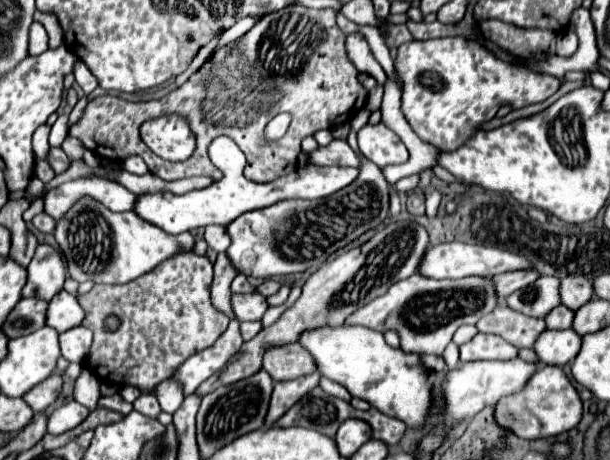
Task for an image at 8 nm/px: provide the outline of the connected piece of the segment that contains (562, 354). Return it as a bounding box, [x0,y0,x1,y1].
[534,330,582,366]

